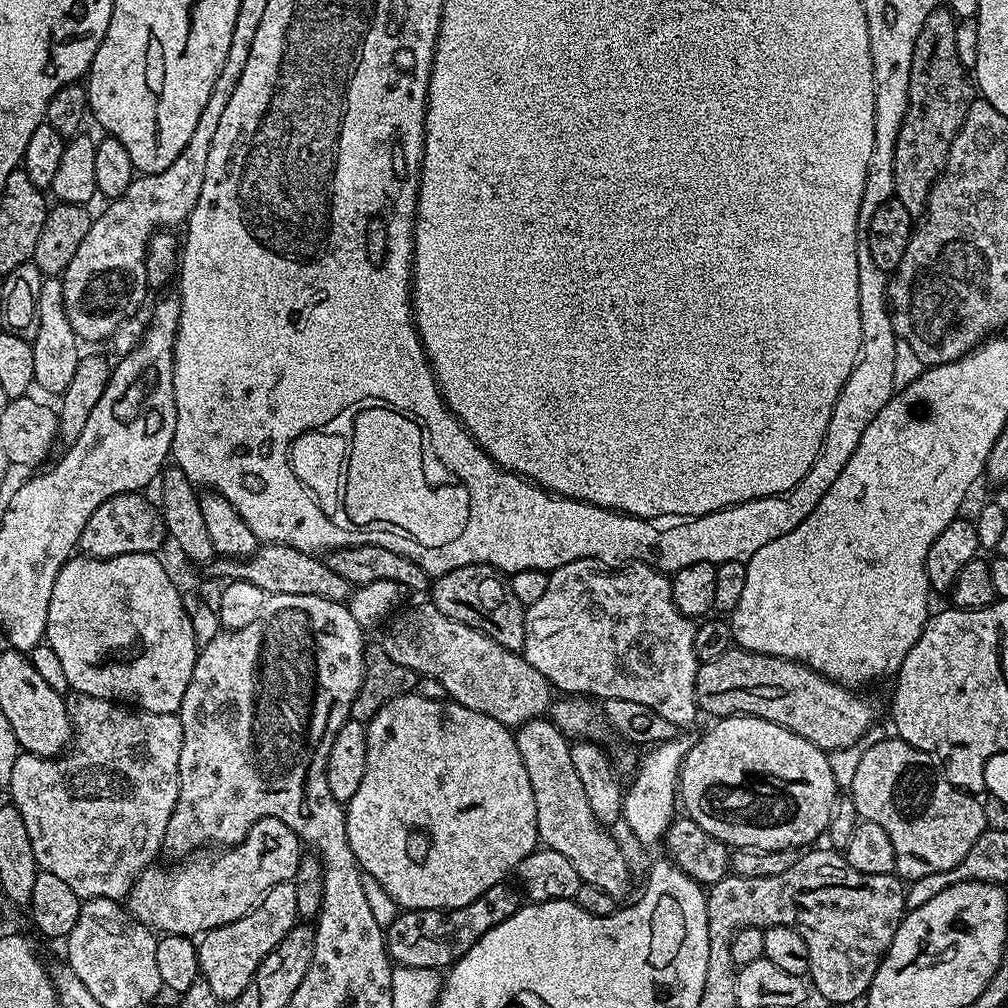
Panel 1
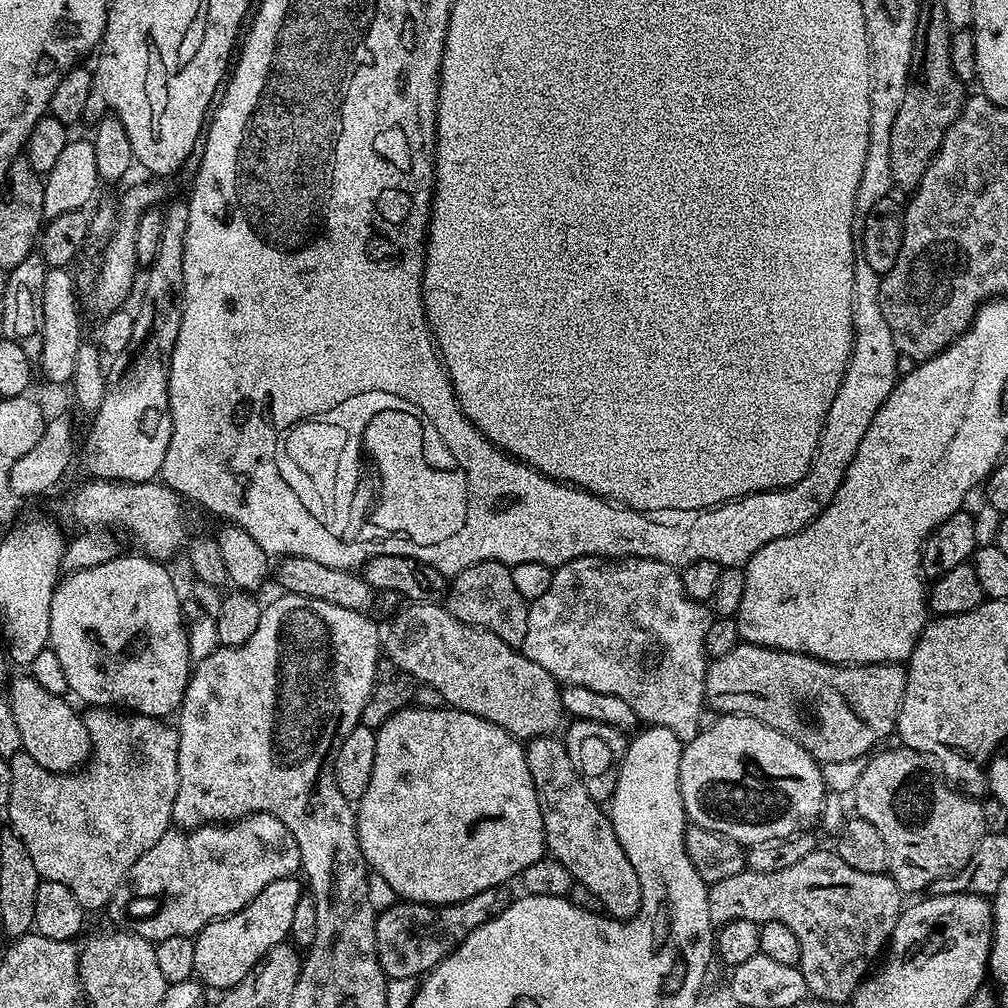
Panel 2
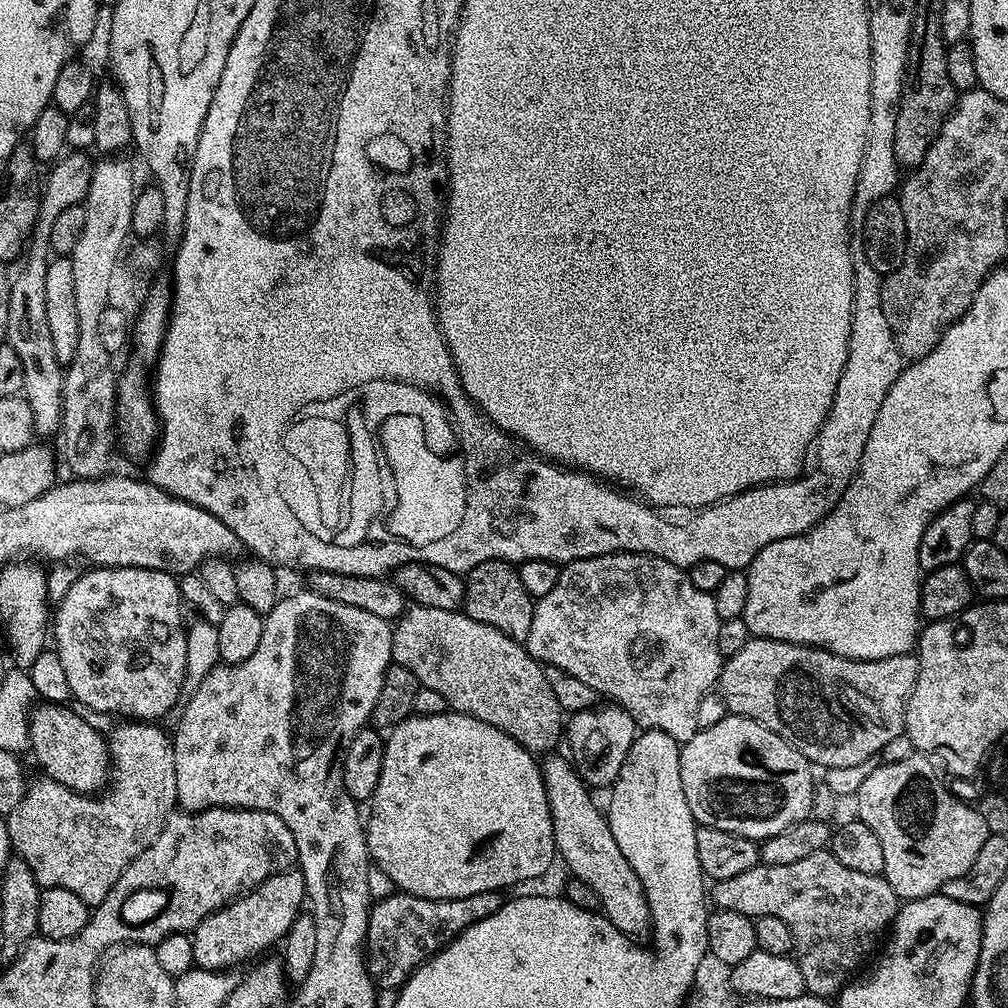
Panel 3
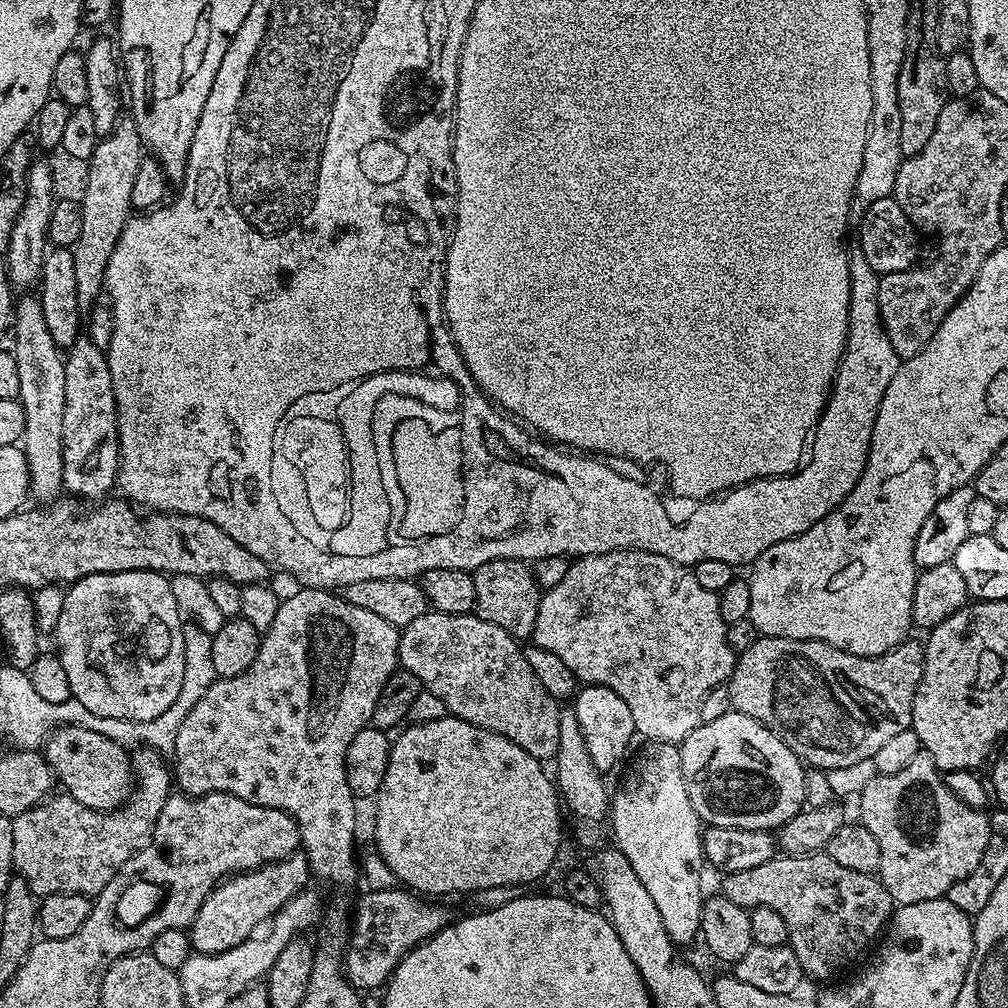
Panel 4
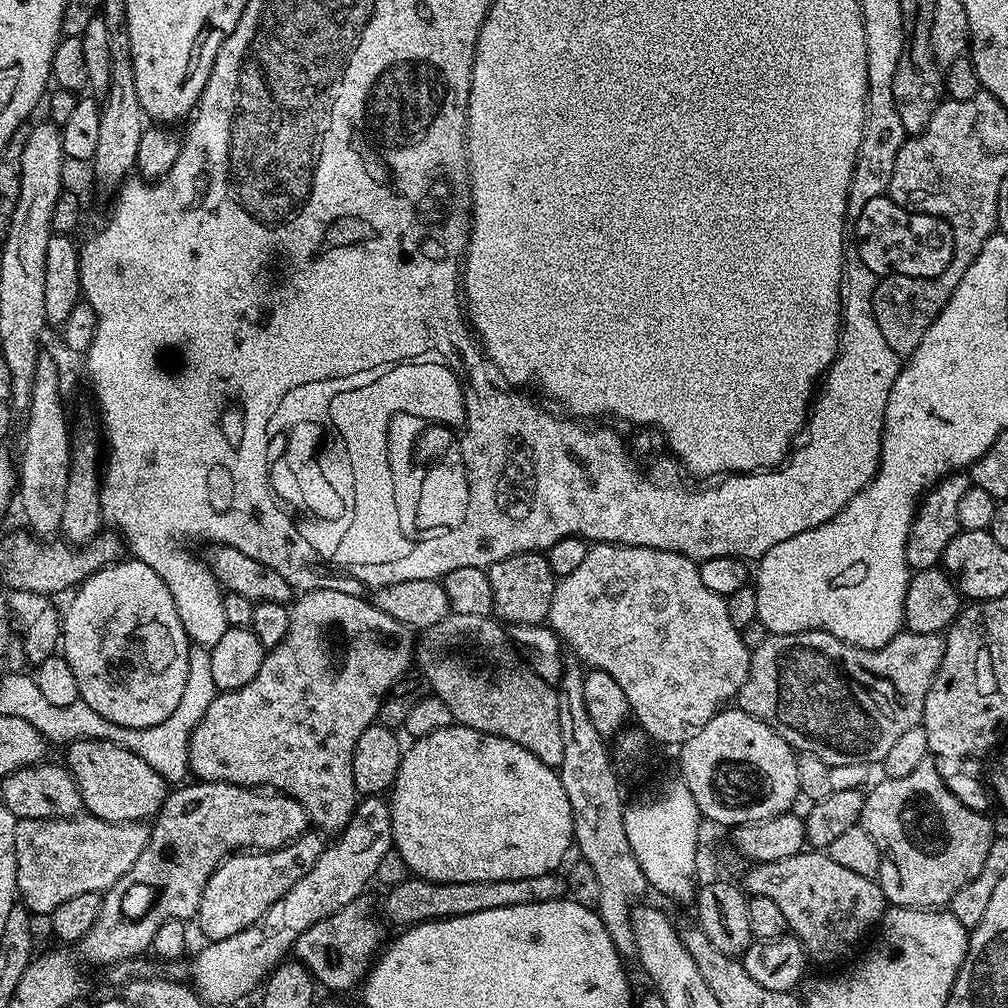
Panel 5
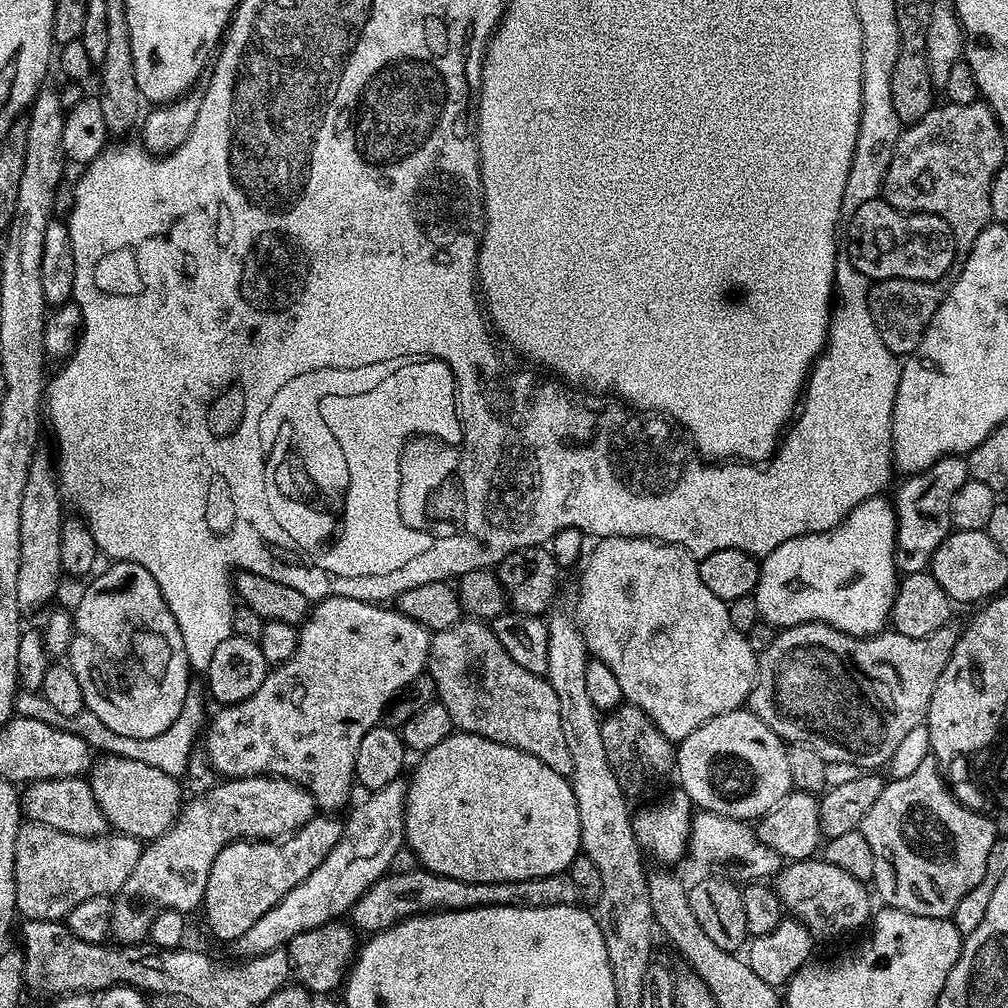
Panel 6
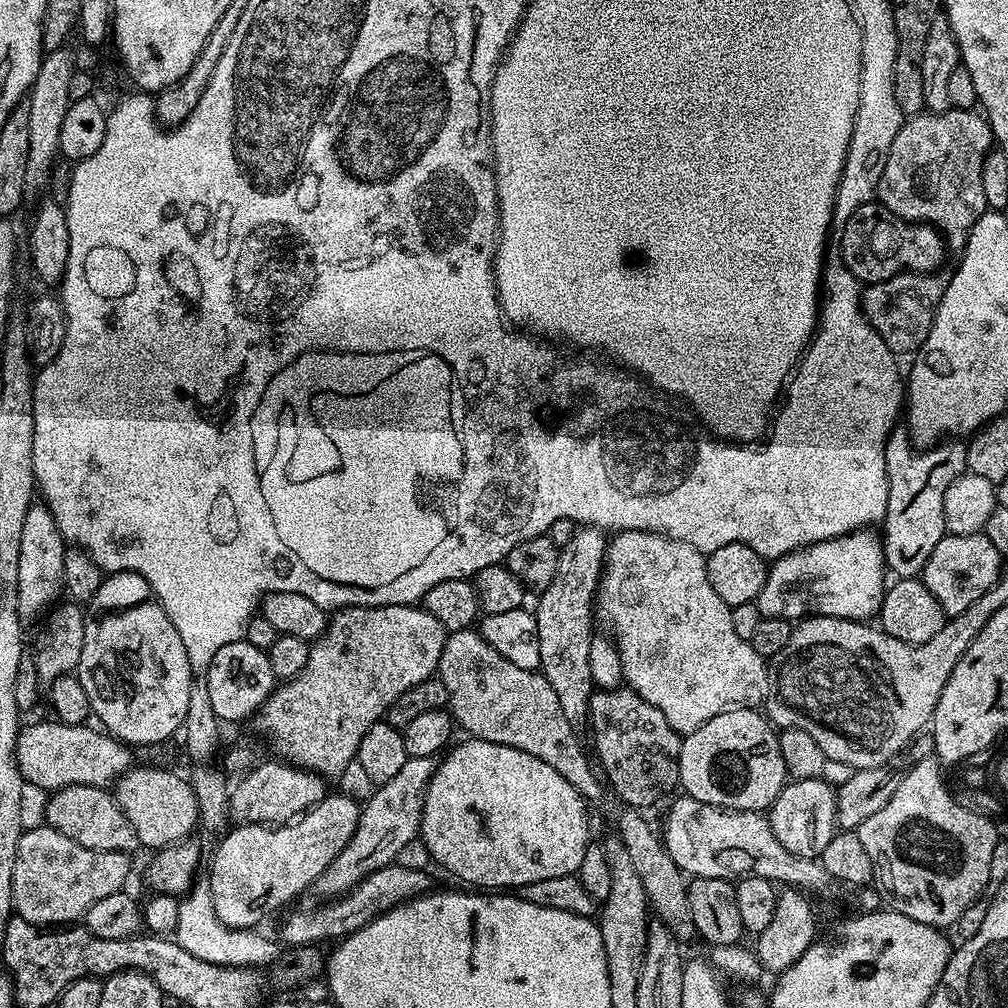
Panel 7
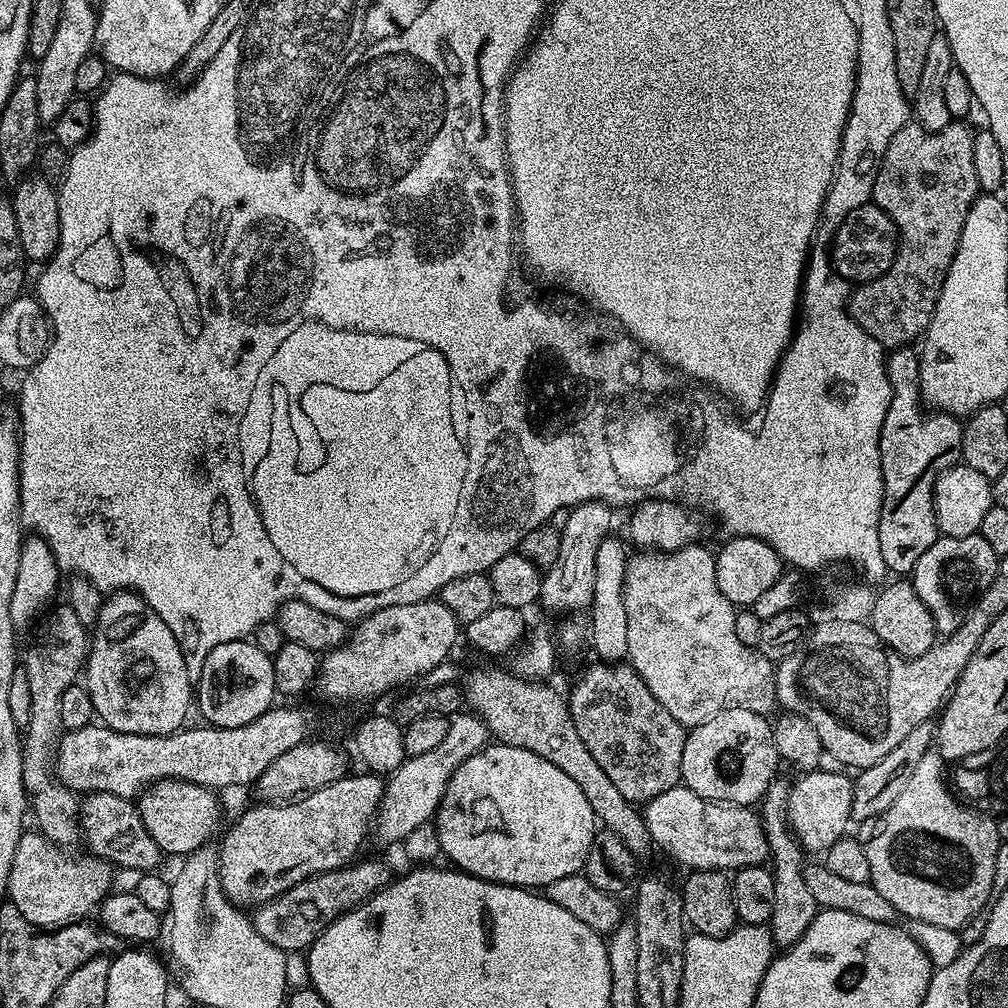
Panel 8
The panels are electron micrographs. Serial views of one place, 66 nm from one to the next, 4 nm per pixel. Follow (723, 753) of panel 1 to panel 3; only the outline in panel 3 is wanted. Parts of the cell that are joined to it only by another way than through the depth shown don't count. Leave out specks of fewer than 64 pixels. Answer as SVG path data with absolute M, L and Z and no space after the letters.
M724 714L717 724L697 730L694 738L687 740L680 750L682 790L697 825L726 830L757 842L763 842L774 834L782 834L782 830L811 817L812 772L813 765L802 753L794 750L790 742L745 716Z

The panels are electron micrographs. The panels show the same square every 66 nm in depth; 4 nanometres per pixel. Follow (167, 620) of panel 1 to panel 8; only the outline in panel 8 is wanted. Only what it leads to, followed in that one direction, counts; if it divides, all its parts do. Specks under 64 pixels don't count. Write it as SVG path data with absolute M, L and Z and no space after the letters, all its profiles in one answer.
M117 590L105 599L94 625L82 676L99 723L122 734L169 736L171 732L179 732L185 727L188 707L194 704L194 685L187 677L184 651L180 649L170 626L166 626L166 622L152 612L148 603L131 590Z

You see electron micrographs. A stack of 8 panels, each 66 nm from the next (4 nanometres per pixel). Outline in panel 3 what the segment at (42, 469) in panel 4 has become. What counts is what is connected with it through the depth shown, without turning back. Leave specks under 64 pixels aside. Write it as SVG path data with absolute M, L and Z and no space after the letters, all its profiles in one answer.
M74 150L53 163L53 168L45 177L39 202L39 216L29 236L24 252L24 266L18 276L13 277L10 292L10 306L7 310L6 343L17 351L22 363L22 395L30 406L33 433L35 435L55 435L60 429L61 402L64 393L63 365L57 360L54 342L50 337L50 326L46 317L46 270L52 258L50 246L51 227L62 211L84 201L89 190L91 159L88 154Z

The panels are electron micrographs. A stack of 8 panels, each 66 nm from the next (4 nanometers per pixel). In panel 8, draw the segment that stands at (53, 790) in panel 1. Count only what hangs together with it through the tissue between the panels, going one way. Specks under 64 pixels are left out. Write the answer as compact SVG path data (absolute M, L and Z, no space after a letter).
M28 830L21 835L18 846L14 850L14 862L10 866L7 899L18 906L18 914L26 918L40 930L55 930L66 924L83 921L88 911L95 909L104 897L113 891L113 865L98 856L83 854L84 856L67 856L65 849L54 841L46 839L39 830Z

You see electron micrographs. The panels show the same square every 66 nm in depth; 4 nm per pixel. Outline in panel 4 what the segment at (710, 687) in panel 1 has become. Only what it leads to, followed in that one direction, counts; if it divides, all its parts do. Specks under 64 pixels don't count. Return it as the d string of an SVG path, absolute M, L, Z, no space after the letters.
M759 636L754 646L737 655L732 675L726 681L731 711L762 722L778 734L805 765L816 770L854 766L854 762L879 757L879 752L891 740L898 739L912 727L914 694L924 673L924 646L920 642L915 644L914 640L909 638L881 656L855 656L817 640Z

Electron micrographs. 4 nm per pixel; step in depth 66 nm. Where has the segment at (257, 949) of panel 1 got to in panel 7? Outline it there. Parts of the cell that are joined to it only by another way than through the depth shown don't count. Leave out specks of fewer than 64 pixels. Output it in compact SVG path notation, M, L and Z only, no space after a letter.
M326 794L313 808L309 808L303 816L286 824L246 824L237 823L219 837L220 845L212 856L212 866L206 873L210 884L210 895L214 900L214 911L218 918L230 928L255 929L271 912L279 908L287 909L295 896L303 894L307 888L315 885L316 879L342 854L346 842L354 838L354 830L358 826L361 805L356 804L352 796L332 796Z

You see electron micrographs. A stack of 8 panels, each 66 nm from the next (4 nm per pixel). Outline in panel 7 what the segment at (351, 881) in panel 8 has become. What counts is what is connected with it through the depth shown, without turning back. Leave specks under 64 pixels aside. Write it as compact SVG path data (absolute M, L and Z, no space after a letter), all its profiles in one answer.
M394 862L382 866L374 870L372 874L366 874L362 882L358 882L350 891L335 897L331 902L304 904L301 908L293 907L287 913L289 916L280 924L280 936L288 946L317 945L324 939L332 940L331 942L339 941L394 906L405 904L416 896L423 896L433 887L428 875L429 873L425 870L406 870L406 866L398 866Z

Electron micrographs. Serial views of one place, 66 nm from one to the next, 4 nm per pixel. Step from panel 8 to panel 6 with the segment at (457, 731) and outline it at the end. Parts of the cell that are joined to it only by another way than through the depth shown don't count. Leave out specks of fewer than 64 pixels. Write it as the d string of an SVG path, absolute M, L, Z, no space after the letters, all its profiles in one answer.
M398 779L386 786L369 791L365 796L368 797L349 814L334 850L330 850L330 854L326 854L326 858L322 858L318 870L314 870L314 874L310 874L310 878L298 882L298 886L294 886L294 890L290 890L290 894L286 894L286 898L282 898L282 902L278 902L270 910L266 910L266 914L262 918L258 918L258 922L254 922L254 926L250 926L250 930L246 930L246 934L242 934L236 939L234 948L241 952L239 954L241 957L251 958L272 952L278 946L290 942L290 938L302 934L307 928L317 928L323 924L339 921L343 917L340 916L343 912L344 915L351 913L358 898L362 898L362 894L366 894L366 890L370 890L370 886L374 886L374 882L378 882L386 875L390 869L390 858L394 858L394 853L399 848L405 847L406 844L404 803L408 797L408 784L403 779Z

